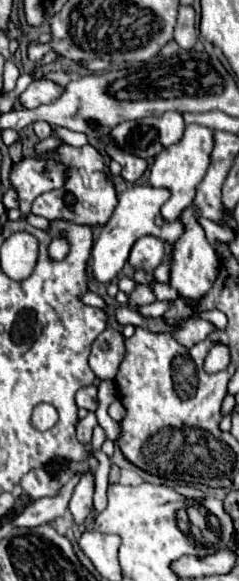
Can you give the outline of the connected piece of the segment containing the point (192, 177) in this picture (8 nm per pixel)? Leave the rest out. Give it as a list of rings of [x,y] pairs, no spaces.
[[[187,125],[183,139],[175,147],[167,147],[167,151],[161,151],[155,157],[155,163],[149,173],[149,185],[151,187],[165,187],[171,193],[169,201],[161,207],[161,215],[163,215],[165,223],[175,221],[193,203],[195,187],[203,181],[203,177],[207,173],[211,147],[213,147],[211,129],[201,127],[201,125]]]

